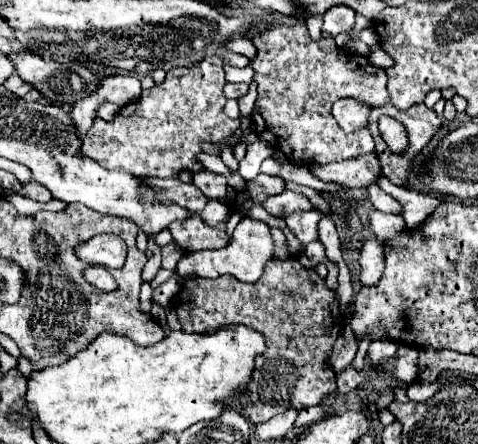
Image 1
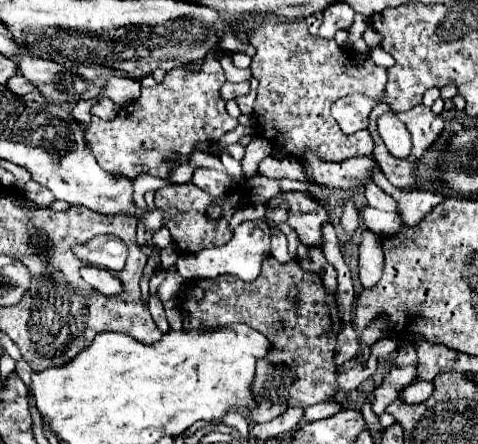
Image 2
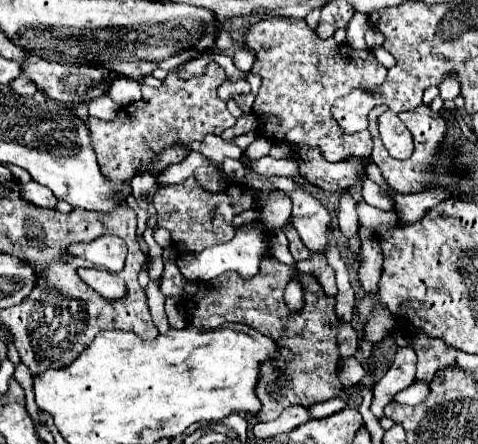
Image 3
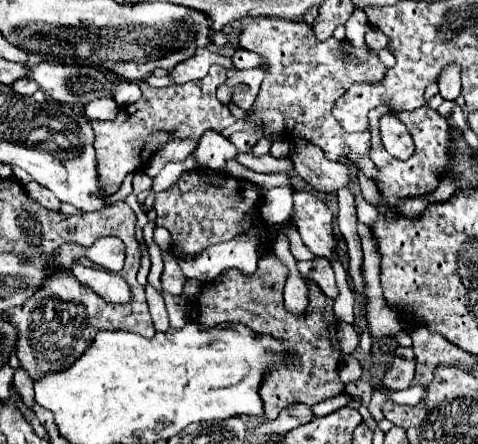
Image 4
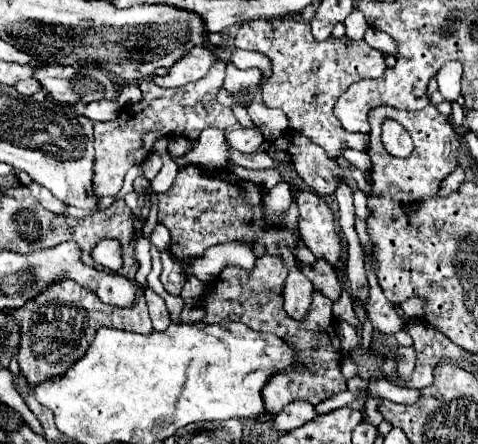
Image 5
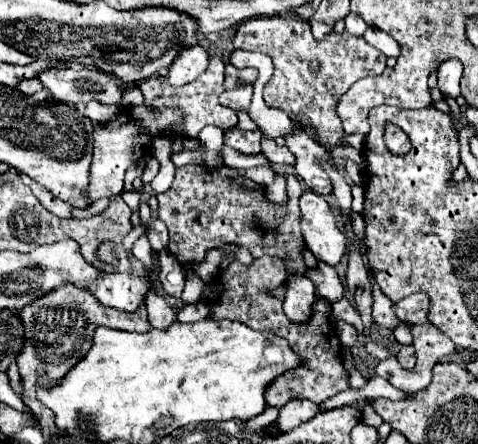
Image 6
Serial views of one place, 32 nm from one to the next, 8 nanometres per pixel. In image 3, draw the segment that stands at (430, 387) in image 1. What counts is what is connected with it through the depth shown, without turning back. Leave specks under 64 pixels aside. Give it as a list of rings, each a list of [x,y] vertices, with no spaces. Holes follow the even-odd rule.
[[[414,382],[412,386],[408,386],[406,390],[398,392],[394,396],[396,402],[400,404],[420,404],[424,400],[424,396],[428,396],[428,384],[422,384],[422,382]]]

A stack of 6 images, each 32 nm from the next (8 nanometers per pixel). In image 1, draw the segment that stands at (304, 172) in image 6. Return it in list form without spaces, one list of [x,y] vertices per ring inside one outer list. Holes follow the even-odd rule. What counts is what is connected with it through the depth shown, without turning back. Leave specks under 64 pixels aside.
[[[372,152],[344,162],[312,164],[310,172],[322,182],[334,182],[344,188],[366,188],[376,182],[380,174],[380,162]]]

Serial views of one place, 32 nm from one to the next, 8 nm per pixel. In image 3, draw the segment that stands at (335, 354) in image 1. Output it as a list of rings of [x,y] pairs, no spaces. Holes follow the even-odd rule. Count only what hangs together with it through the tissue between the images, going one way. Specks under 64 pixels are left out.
[[[340,324],[340,332],[338,332],[338,350],[342,358],[354,356],[354,352],[358,350],[358,330],[352,324]]]

